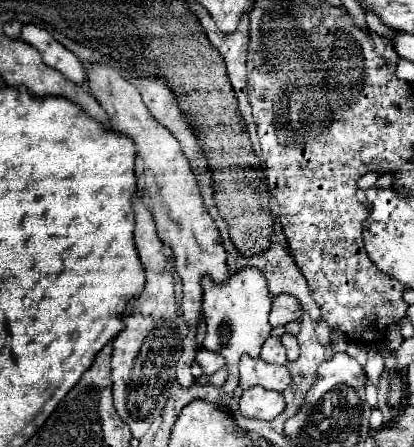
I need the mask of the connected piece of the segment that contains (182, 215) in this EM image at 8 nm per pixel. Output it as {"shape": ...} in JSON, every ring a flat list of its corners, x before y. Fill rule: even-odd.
{"shape":[[91,65,87,71,87,79,89,79,89,89,93,97,107,111,113,129,135,141,137,155,143,159,143,181,145,181,145,191,153,203,153,219,157,225,159,239,173,249,175,269,183,283,181,311,189,325,189,335,185,339,183,355,177,364,176,377,182,388,189,388,195,382,195,378,191,375,191,363,195,361,195,351,197,351,195,327,197,327,197,319,201,317,199,281,203,275,209,275,215,281,225,281,225,277,229,277,225,249,223,249,219,231,203,205,195,173,187,157,183,155,179,141,173,137,173,133,151,117,137,89,129,81,125,81,115,69,107,65]]}

